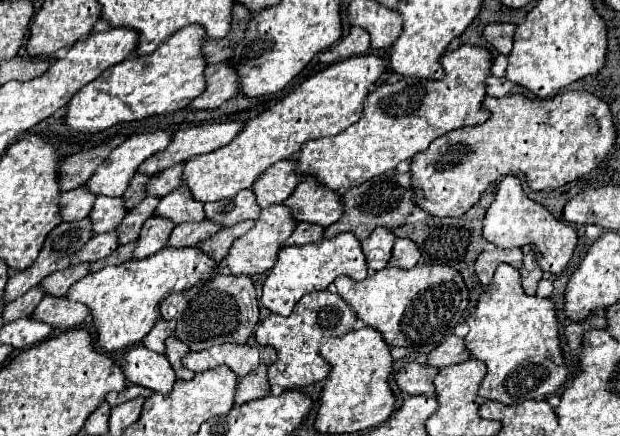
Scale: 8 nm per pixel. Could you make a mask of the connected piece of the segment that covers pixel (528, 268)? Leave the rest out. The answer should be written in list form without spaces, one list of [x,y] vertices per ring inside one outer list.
[[[525,245],[525,247],[523,247],[523,253],[525,253],[525,257],[523,257],[523,267],[521,267],[523,289],[525,289],[525,293],[535,295],[537,285],[539,285],[539,281],[543,279],[543,269],[539,267],[537,257],[535,257],[531,245]]]

